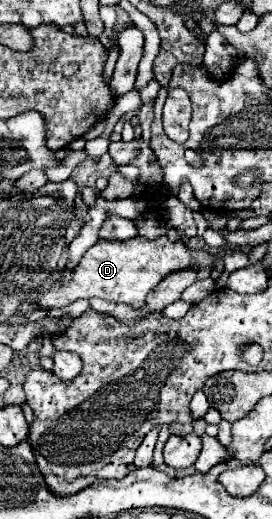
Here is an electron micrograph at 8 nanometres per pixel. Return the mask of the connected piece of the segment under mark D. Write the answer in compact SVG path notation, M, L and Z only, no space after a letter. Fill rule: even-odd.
M134 236L130 240L98 240L72 268L70 282L52 282L50 288L36 298L36 306L42 310L64 308L78 298L98 296L110 302L124 302L132 308L142 308L146 294L170 272L186 268L192 262L196 262L198 266L208 266L216 258L224 258L224 254L226 252L212 256L206 250L190 250L184 242L170 242L166 236L160 236L156 240L144 240L140 236Z

